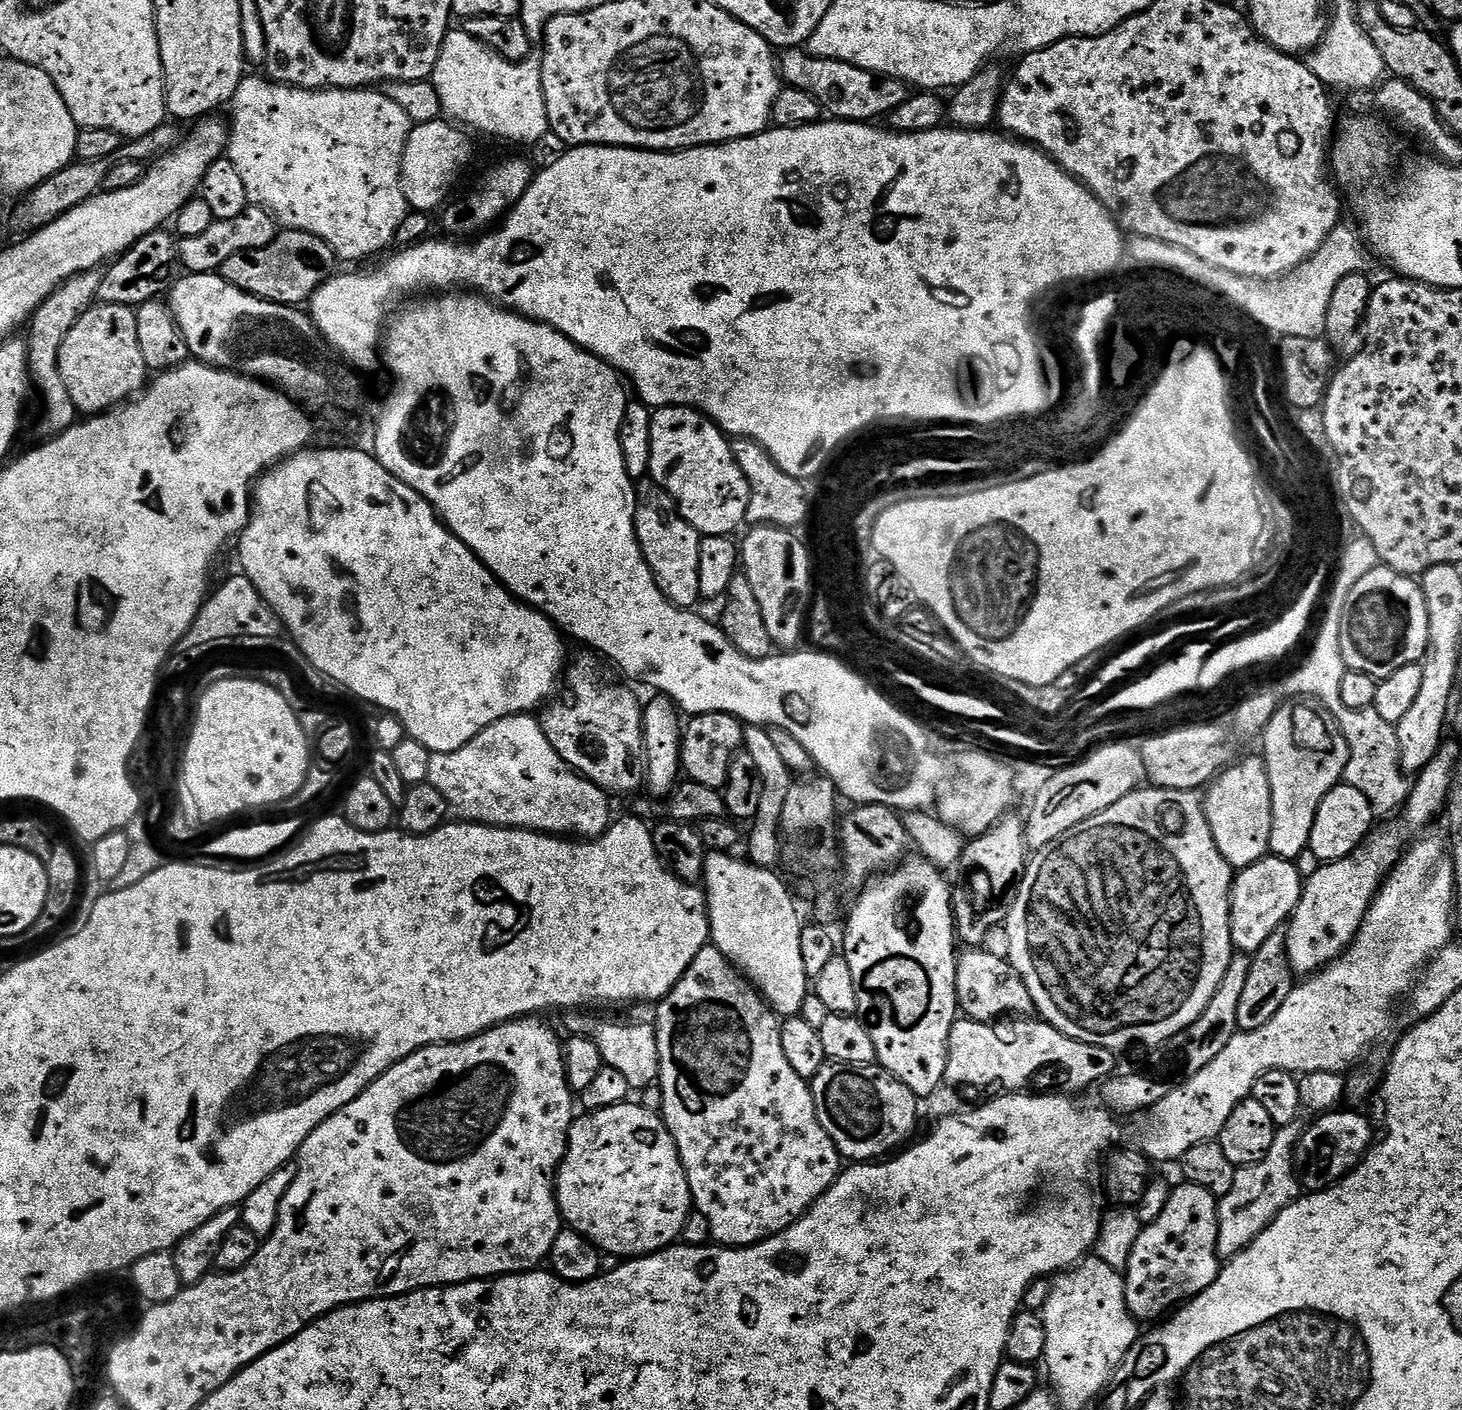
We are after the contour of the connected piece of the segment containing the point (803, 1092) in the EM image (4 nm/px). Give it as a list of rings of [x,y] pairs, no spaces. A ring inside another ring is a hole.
[[[711,946],[698,950],[694,962],[686,970],[684,977],[672,987],[672,993],[659,1001],[654,1019],[656,1037],[658,1038],[658,1054],[660,1055],[660,1079],[662,1090],[662,1119],[668,1132],[674,1138],[684,1173],[690,1186],[692,1203],[695,1211],[706,1214],[710,1222],[710,1234],[717,1245],[726,1248],[750,1248],[753,1244],[762,1242],[766,1238],[776,1236],[786,1230],[794,1221],[799,1220],[811,1208],[814,1201],[823,1194],[842,1171],[842,1157],[834,1142],[822,1130],[818,1122],[818,1114],[814,1110],[814,1098],[809,1081],[794,1074],[786,1053],[782,1051],[780,1037],[781,1021],[766,1003],[763,996],[745,980],[742,973]]]

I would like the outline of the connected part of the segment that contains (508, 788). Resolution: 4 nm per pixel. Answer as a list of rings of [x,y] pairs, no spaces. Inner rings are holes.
[[[525,714],[523,716],[511,716],[510,718],[502,718],[498,722],[494,722],[490,726],[483,728],[478,735],[470,738],[470,742],[466,742],[466,746],[462,746],[453,752],[433,752],[430,758],[430,774],[427,783],[434,786],[434,790],[438,790],[438,794],[442,794],[442,798],[446,798],[449,809],[453,813],[457,812],[459,819],[464,822],[474,824],[489,824],[491,828],[525,828],[528,832],[543,832],[545,834],[571,834],[576,838],[595,838],[601,836],[608,829],[609,824],[614,819],[614,813],[608,809],[609,793],[599,788],[594,782],[590,782],[585,776],[575,772],[572,767],[562,758],[562,754],[558,754],[554,750],[554,746],[550,746],[550,738],[546,738],[546,734],[542,730],[539,719],[535,715]]]

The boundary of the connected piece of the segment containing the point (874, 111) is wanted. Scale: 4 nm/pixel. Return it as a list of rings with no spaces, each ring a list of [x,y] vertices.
[[[803,47],[787,49],[779,57],[778,67],[787,87],[806,90],[810,98],[824,107],[829,117],[838,120],[879,121],[879,116],[880,119],[887,117],[894,106],[902,106],[910,94],[909,85],[902,80],[896,80],[892,76],[879,76],[877,72],[862,70],[841,60],[814,56]]]

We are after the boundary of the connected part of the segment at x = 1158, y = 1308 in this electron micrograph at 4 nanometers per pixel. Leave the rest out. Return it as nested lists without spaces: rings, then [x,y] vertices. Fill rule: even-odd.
[[[1180,1182],[1177,1188],[1173,1187],[1169,1191],[1162,1214],[1158,1214],[1153,1224],[1141,1227],[1130,1250],[1128,1265],[1122,1270],[1126,1306],[1133,1319],[1137,1322],[1156,1319],[1159,1321],[1173,1310],[1179,1309],[1185,1302],[1205,1292],[1218,1278],[1222,1267],[1222,1257],[1218,1250],[1219,1233],[1220,1209],[1217,1197],[1212,1196],[1210,1190],[1202,1190],[1202,1186],[1194,1186],[1187,1182]]]

